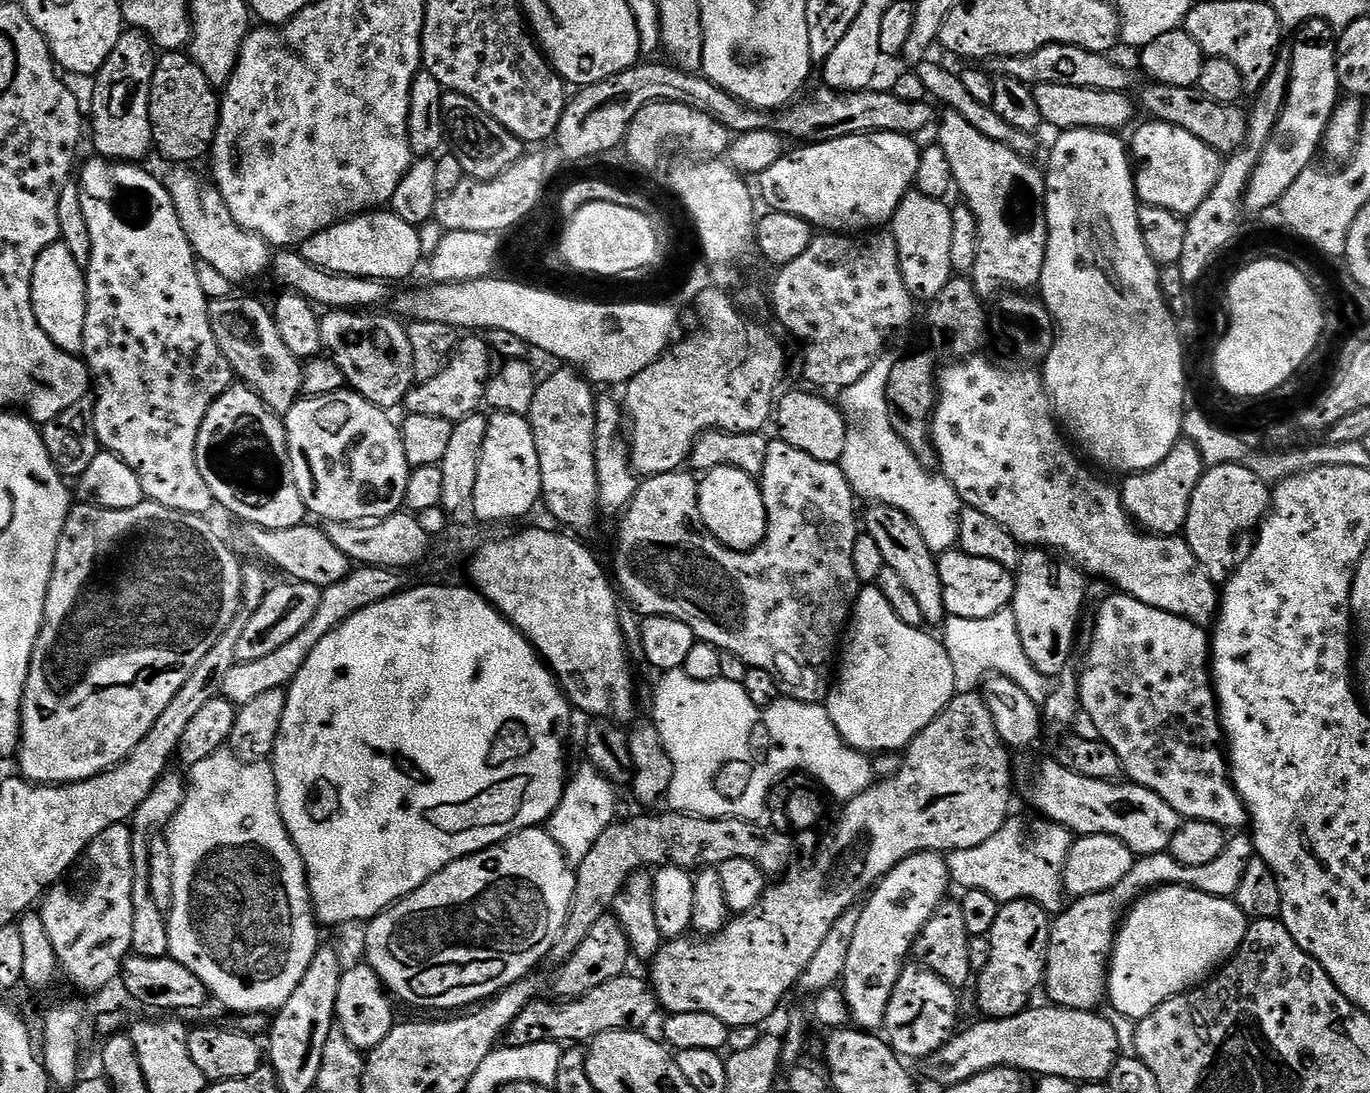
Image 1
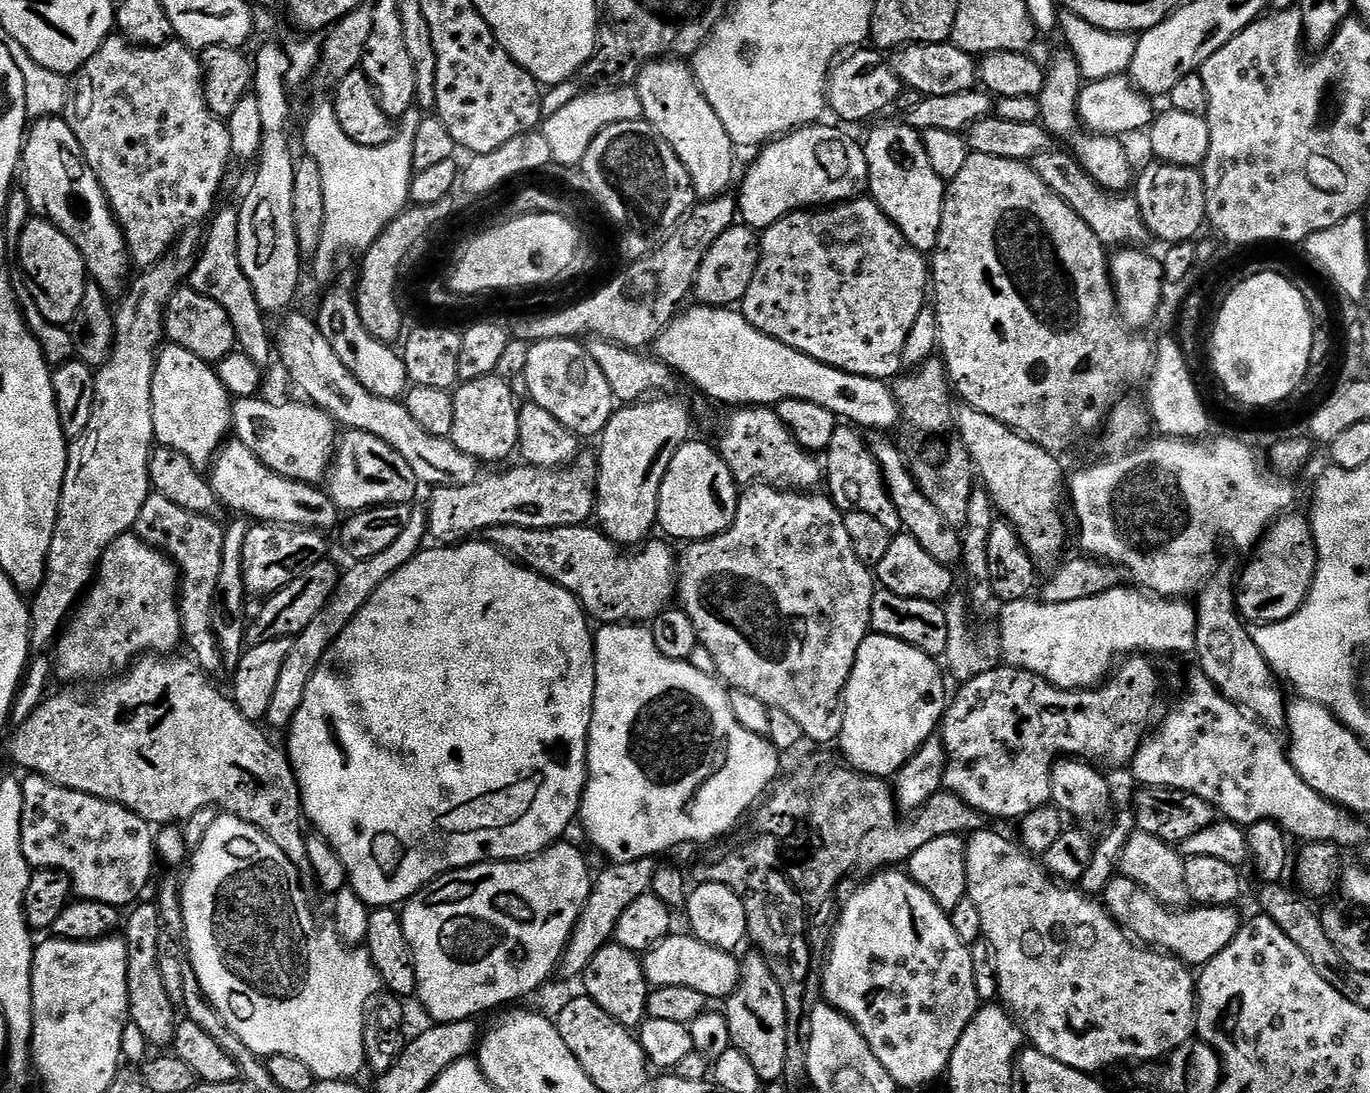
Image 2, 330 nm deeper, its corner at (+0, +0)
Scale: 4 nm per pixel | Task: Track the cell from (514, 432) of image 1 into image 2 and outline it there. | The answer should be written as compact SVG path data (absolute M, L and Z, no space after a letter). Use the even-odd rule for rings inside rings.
M495 374L463 381L455 389L454 430L451 439L462 454L470 454L477 462L504 460L518 448L518 397L511 383Z

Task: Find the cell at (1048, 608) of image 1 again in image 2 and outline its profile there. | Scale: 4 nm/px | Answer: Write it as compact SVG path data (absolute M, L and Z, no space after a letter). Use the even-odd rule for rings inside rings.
M961 403L954 412L954 427L956 429L956 435L960 437L960 441L966 446L966 450L970 454L975 471L978 473L984 481L982 481L983 487L986 489L989 496L992 498L995 511L999 513L1003 519L1007 520L1013 528L1016 529L1016 533L1020 536L1020 541L1024 544L1024 549L1027 550L1032 559L1036 562L1042 562L1047 556L1056 556L1064 548L1064 520L1060 517L1060 503L1065 503L1066 500L1066 472L1060 469L1060 464L1053 453L1046 451L1042 446L1038 446L1032 440L1028 440L1021 432L1015 432L1010 426L1006 426L1002 422L998 422L998 418L990 418L990 414L982 414L982 410L974 410L969 404Z

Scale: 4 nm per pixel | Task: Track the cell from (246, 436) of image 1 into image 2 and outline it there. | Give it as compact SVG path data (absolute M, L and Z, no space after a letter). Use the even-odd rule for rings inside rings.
M174 343L161 347L152 383L152 417L155 443L159 447L178 450L190 458L195 468L207 469L233 431L233 403L233 397L228 395L215 367L208 361Z

